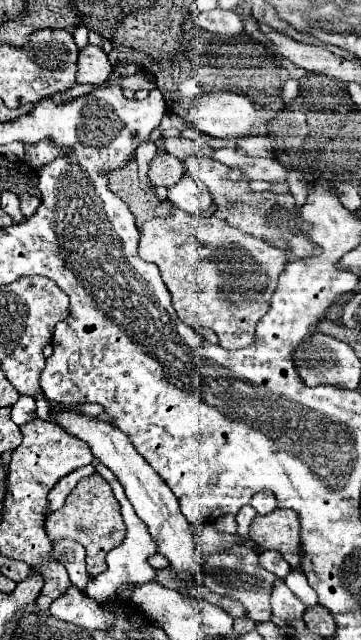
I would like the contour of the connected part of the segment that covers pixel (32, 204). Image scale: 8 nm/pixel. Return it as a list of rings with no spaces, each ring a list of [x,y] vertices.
[[[21,194],[21,212],[25,218],[31,218],[35,214],[35,210],[39,208],[41,198],[39,196],[31,196],[31,194]]]

